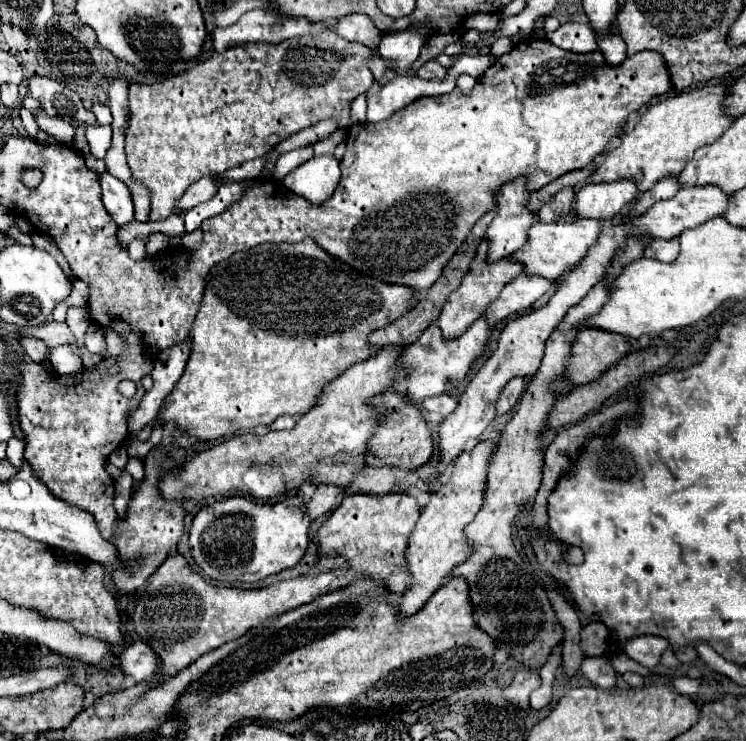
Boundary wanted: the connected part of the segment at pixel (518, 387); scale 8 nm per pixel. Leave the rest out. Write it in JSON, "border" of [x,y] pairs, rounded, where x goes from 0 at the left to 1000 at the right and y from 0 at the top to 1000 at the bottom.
{"border":[[[697,507],[686,510],[681,516],[681,521],[676,521],[676,526],[670,532],[670,545],[665,548],[668,559],[678,559],[681,553],[686,553],[692,548],[692,543],[697,540],[700,526],[702,526],[702,510],[697,510]]]}

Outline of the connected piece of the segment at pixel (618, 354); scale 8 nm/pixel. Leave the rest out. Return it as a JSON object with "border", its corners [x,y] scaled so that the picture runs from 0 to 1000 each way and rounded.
{"border":[[[780,443],[767,467],[767,486],[759,510],[769,518],[788,518],[804,510],[815,494],[842,478],[842,456],[804,443]]]}

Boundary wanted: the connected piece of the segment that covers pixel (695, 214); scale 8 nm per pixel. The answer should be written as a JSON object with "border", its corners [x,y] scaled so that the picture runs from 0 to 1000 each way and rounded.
{"border":[[[925,251],[925,254],[914,254],[901,270],[890,270],[890,273],[882,273],[879,278],[871,281],[869,289],[863,289],[858,297],[853,297],[853,305],[866,313],[869,318],[874,316],[874,321],[901,321],[901,318],[909,318],[914,310],[922,310],[922,308],[933,308],[938,302],[944,302],[946,297],[952,294],[960,294],[960,291],[968,291],[971,283],[976,283],[976,273],[979,273],[979,265],[971,262],[962,251]]]}

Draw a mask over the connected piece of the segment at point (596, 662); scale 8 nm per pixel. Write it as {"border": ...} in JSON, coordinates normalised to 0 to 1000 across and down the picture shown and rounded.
{"border":[[[786,888],[777,904],[783,915],[788,915],[796,926],[807,926],[807,928],[826,926],[826,907],[818,899],[818,893],[810,888]]]}

